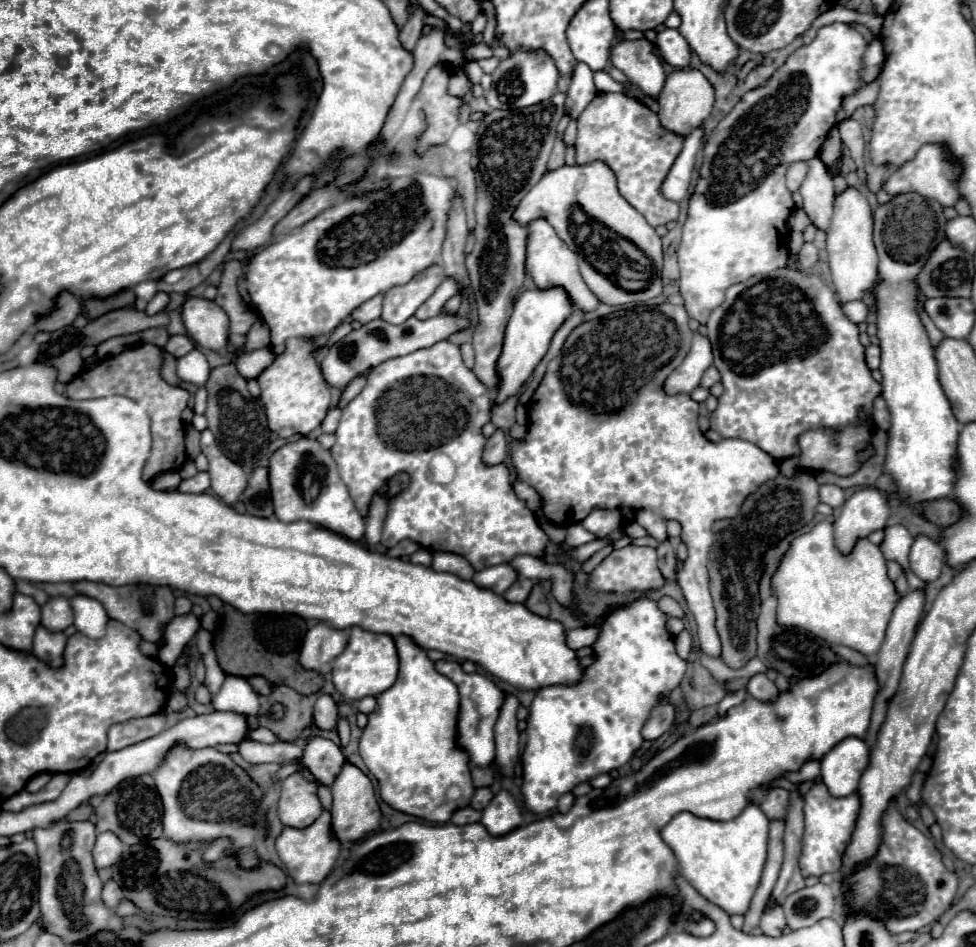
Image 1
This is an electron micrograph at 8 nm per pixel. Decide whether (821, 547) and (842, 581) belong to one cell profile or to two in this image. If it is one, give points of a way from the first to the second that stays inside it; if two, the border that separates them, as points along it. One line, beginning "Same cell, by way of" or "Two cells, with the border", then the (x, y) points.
Same cell, by way of (835, 564)

